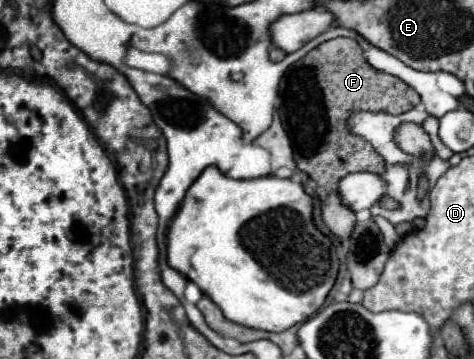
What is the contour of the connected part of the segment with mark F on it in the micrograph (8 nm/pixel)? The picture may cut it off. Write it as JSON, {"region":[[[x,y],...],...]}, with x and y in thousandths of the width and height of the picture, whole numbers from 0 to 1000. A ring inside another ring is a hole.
{"region":[[[709,103],[684,114],[658,136],[641,164],[624,170],[599,209],[591,231],[595,298],[591,331],[612,376],[624,454],[662,504],[671,504],[671,543],[679,549],[679,604],[713,666],[730,666],[747,627],[751,593],[734,582],[713,543],[713,504],[743,476],[793,476],[814,471],[814,448],[797,432],[776,393],[751,382],[734,365],[734,326],[743,309],[810,309],[810,315],[852,315],[886,287],[886,270],[840,214],[802,203],[768,170],[768,148],[747,109]]]}

